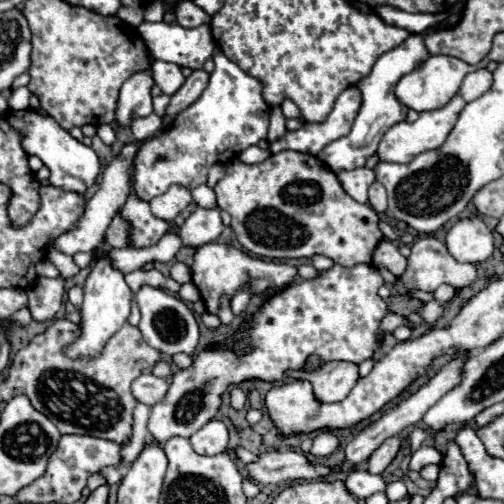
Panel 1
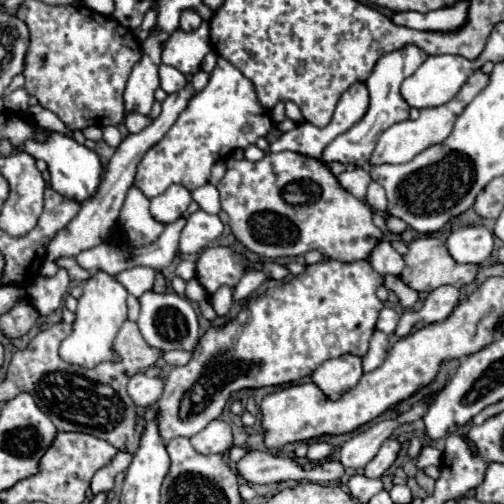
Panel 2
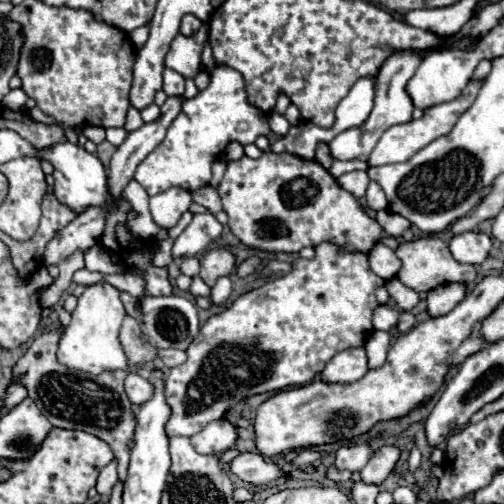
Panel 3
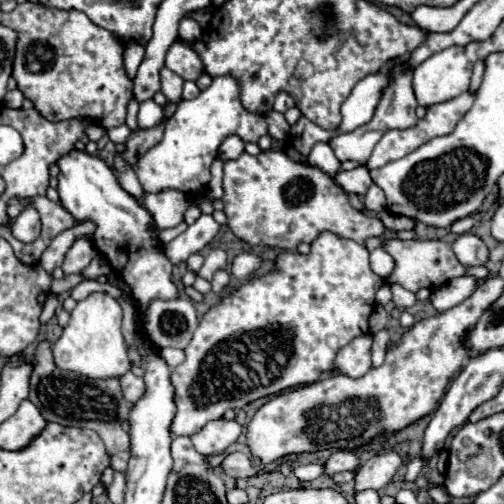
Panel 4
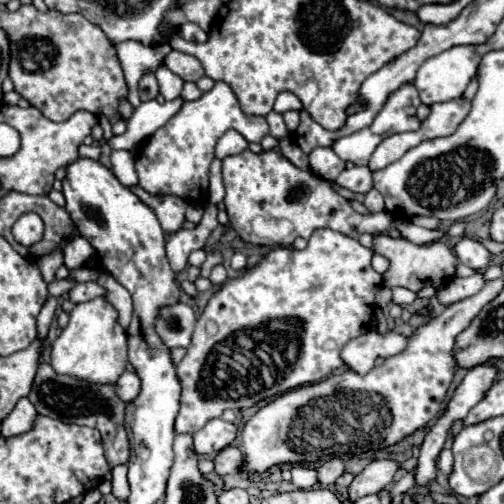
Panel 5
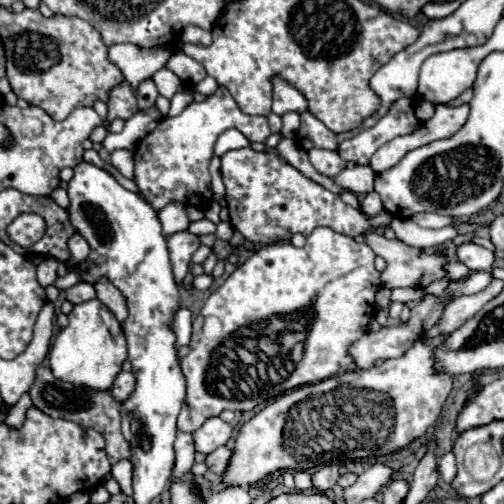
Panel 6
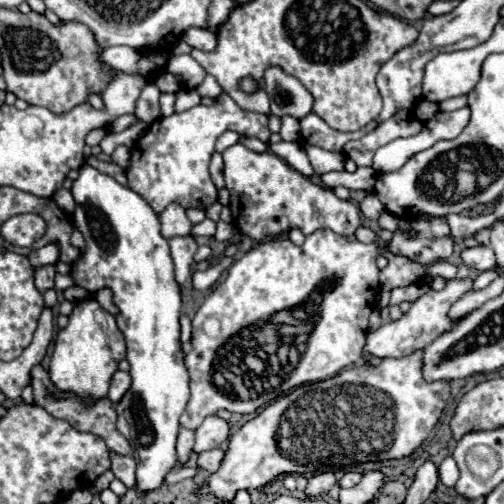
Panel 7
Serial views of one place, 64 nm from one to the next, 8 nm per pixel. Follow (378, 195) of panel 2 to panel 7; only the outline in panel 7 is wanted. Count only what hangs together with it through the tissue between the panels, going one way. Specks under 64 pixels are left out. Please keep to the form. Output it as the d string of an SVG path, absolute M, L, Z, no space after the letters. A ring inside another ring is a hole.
M370 194L370 196L366 196L366 198L360 202L360 212L362 212L362 216L368 218L368 220L378 220L378 216L382 214L382 210L384 210L384 206L380 204L380 200L378 200L376 194Z

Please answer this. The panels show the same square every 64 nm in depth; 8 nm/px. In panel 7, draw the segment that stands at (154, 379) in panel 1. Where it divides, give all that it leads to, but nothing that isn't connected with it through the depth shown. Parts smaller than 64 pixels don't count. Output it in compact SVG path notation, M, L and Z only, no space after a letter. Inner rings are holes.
M116 370L114 376L112 376L112 380L110 380L108 398L116 404L126 394L128 388L130 388L130 374L128 372L122 372L122 370Z

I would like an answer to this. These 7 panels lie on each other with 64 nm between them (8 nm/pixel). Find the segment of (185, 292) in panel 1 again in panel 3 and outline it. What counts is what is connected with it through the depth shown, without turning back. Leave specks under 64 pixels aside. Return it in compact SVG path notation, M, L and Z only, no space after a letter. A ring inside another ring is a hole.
M194 276L190 292L192 292L192 296L208 296L210 298L210 286L204 284L204 280L200 280L200 276Z

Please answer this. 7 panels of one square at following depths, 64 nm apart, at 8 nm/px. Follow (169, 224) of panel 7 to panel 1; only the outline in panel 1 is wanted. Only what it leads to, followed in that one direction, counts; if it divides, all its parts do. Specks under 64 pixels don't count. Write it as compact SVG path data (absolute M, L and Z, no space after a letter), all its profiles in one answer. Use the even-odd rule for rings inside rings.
M170 186L162 196L156 196L150 200L152 214L156 218L162 218L166 222L172 222L188 204L192 202L190 190L184 186Z

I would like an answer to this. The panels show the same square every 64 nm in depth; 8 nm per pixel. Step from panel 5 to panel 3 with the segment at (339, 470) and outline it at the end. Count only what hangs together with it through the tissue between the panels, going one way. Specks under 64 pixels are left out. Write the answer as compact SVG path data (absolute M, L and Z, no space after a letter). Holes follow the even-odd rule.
M344 444L336 450L336 458L334 458L334 466L338 470L350 470L350 472L360 472L364 468L364 464L370 460L372 450L370 444L362 444L362 446L354 446L354 444Z

